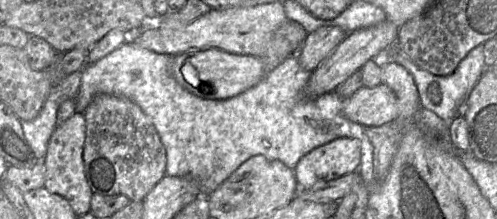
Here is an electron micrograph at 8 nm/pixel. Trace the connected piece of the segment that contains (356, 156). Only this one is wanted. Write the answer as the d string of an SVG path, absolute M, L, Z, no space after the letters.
M341 137L305 154L298 161L294 175L299 188L309 189L358 171L360 163L359 140Z

